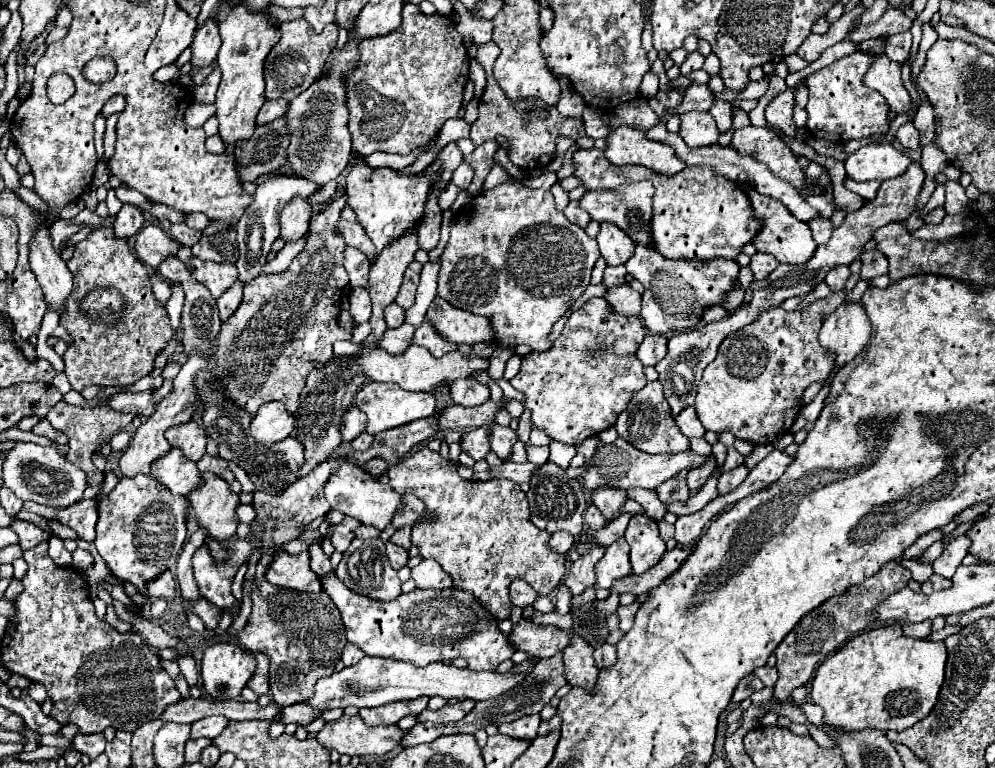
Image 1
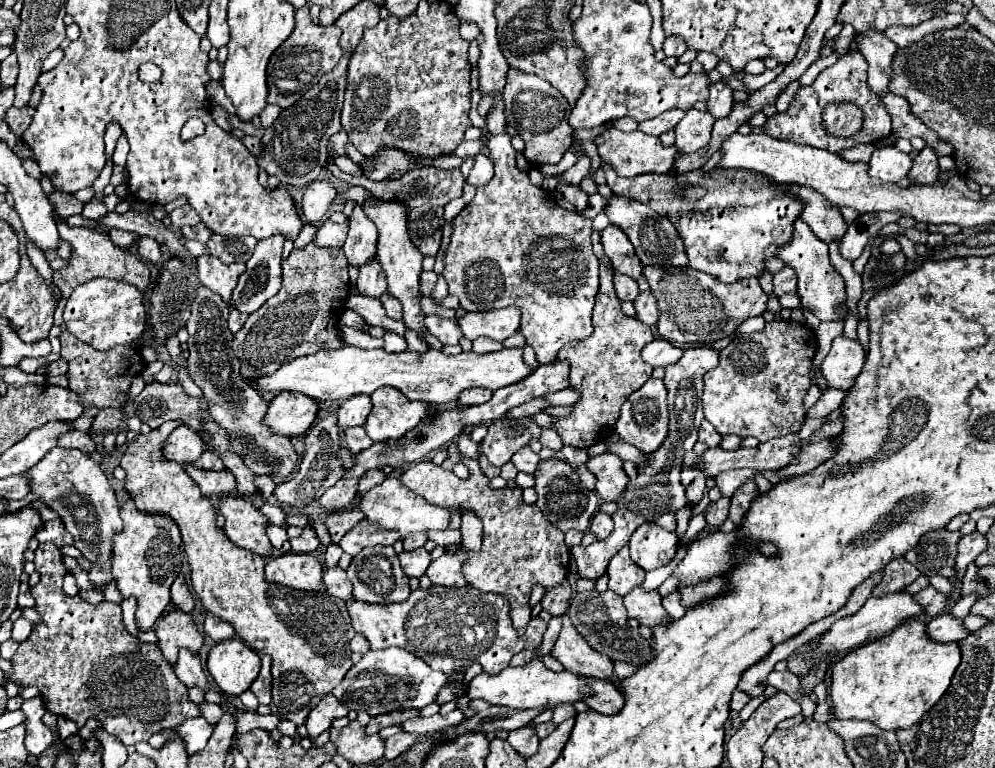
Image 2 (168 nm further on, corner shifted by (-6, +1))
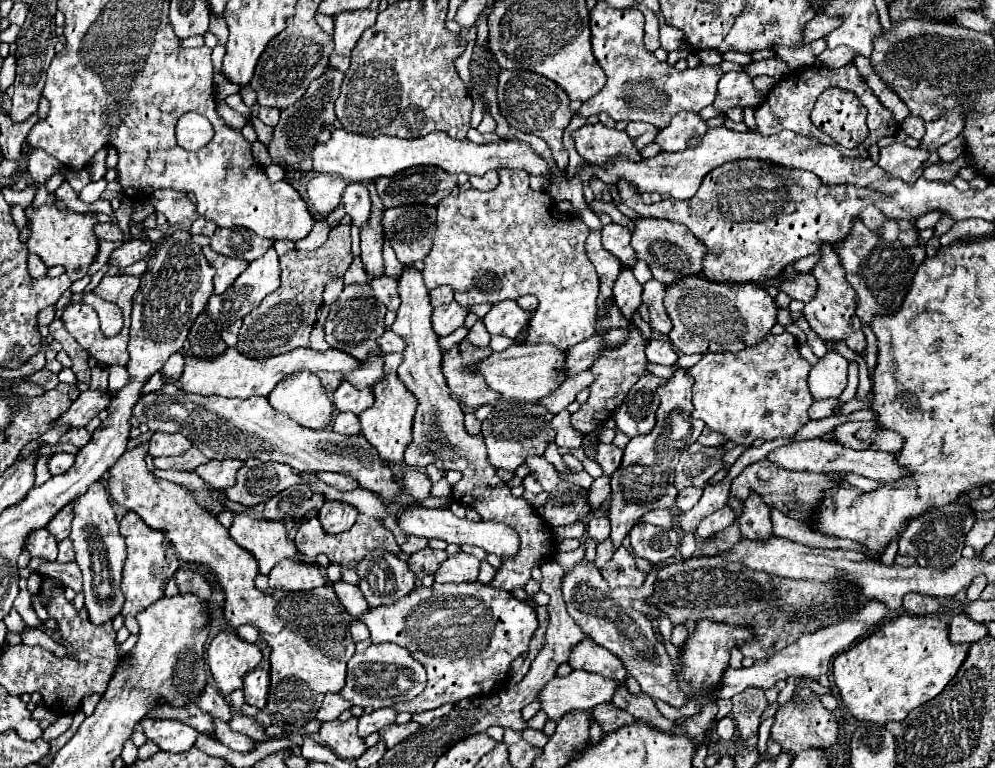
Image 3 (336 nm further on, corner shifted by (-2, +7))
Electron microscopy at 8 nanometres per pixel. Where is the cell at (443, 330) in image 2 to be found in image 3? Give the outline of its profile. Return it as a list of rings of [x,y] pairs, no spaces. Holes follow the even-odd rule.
[[[452,301],[448,305],[442,305],[442,307],[436,307],[432,311],[432,325],[434,325],[436,335],[442,337],[442,335],[454,333],[458,327],[464,325],[466,315],[468,315],[468,309],[464,309],[456,301]]]

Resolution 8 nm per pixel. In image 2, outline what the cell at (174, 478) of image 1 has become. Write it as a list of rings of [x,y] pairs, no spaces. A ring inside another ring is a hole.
[[[184,465],[184,471],[194,479],[202,495],[206,497],[216,497],[220,493],[236,493],[236,479],[228,469],[218,473],[218,471],[198,469],[194,465]]]

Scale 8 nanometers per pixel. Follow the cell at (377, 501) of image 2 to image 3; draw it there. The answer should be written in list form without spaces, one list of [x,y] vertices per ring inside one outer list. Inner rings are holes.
[[[414,503],[414,507],[410,511],[398,515],[398,523],[400,523],[400,529],[406,531],[408,535],[426,537],[426,539],[442,539],[442,541],[454,543],[454,545],[476,545],[498,557],[514,557],[520,549],[520,537],[512,527],[508,527],[504,523],[490,523],[490,521],[472,523],[468,519],[456,517],[448,509],[426,509],[426,507]]]

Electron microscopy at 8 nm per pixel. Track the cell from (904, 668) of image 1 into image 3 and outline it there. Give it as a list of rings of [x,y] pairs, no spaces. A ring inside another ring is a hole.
[[[898,615],[896,621],[886,621],[880,629],[876,629],[872,635],[864,637],[856,645],[852,645],[848,651],[840,653],[834,659],[832,675],[834,683],[840,691],[840,697],[846,705],[846,709],[860,721],[872,721],[872,723],[888,723],[888,721],[902,721],[912,709],[920,707],[922,703],[934,699],[942,689],[950,683],[954,673],[958,673],[962,661],[968,653],[966,643],[952,643],[948,639],[948,621],[938,615]]]

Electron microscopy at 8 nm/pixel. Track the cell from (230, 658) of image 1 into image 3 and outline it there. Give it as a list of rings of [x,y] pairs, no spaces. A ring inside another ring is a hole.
[[[234,631],[218,633],[208,647],[208,665],[222,695],[242,689],[244,675],[262,661],[260,647],[246,643]]]

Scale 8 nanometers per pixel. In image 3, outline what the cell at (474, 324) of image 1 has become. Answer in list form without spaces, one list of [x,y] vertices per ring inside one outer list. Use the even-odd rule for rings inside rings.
[[[502,301],[492,307],[492,311],[484,317],[486,329],[490,335],[506,335],[514,339],[532,319],[534,311],[524,311],[516,301]]]

